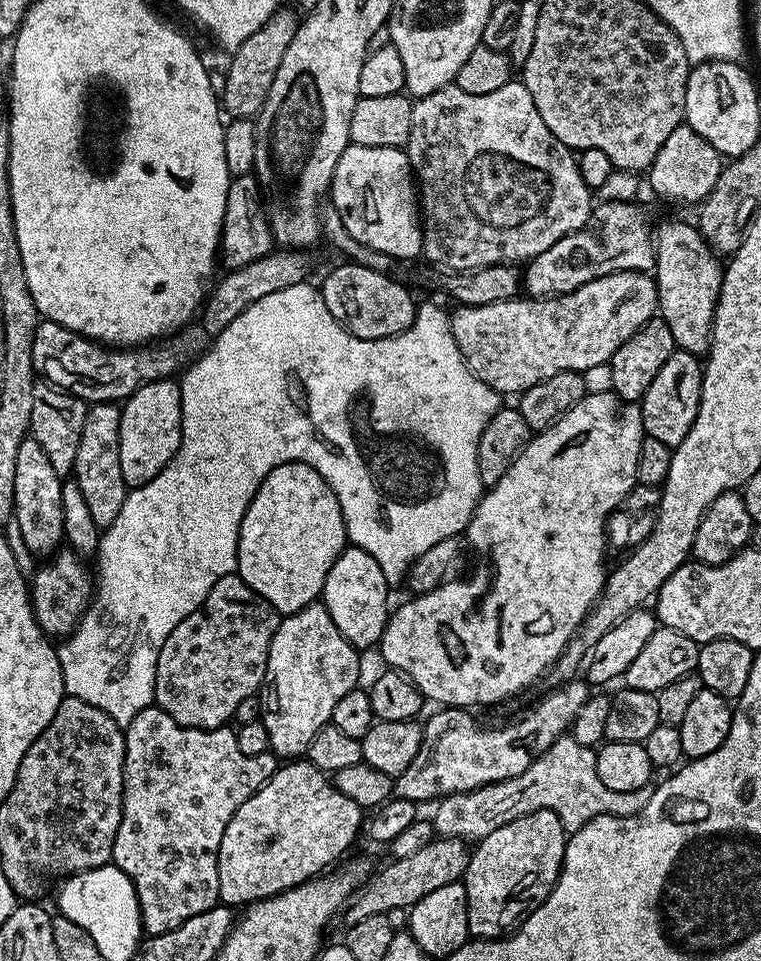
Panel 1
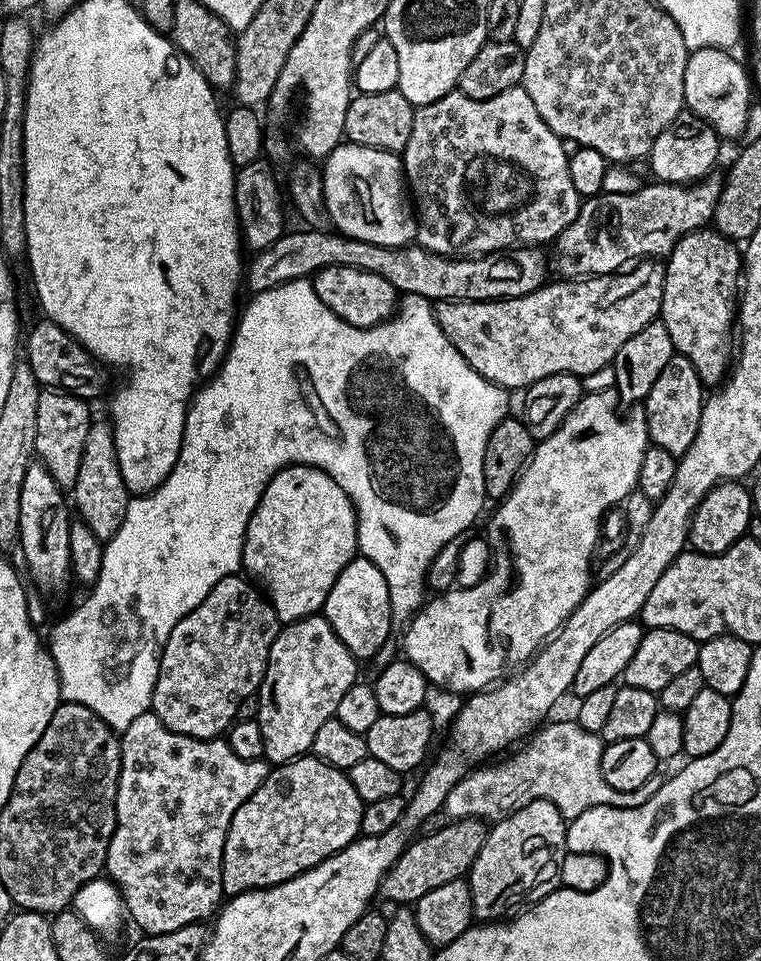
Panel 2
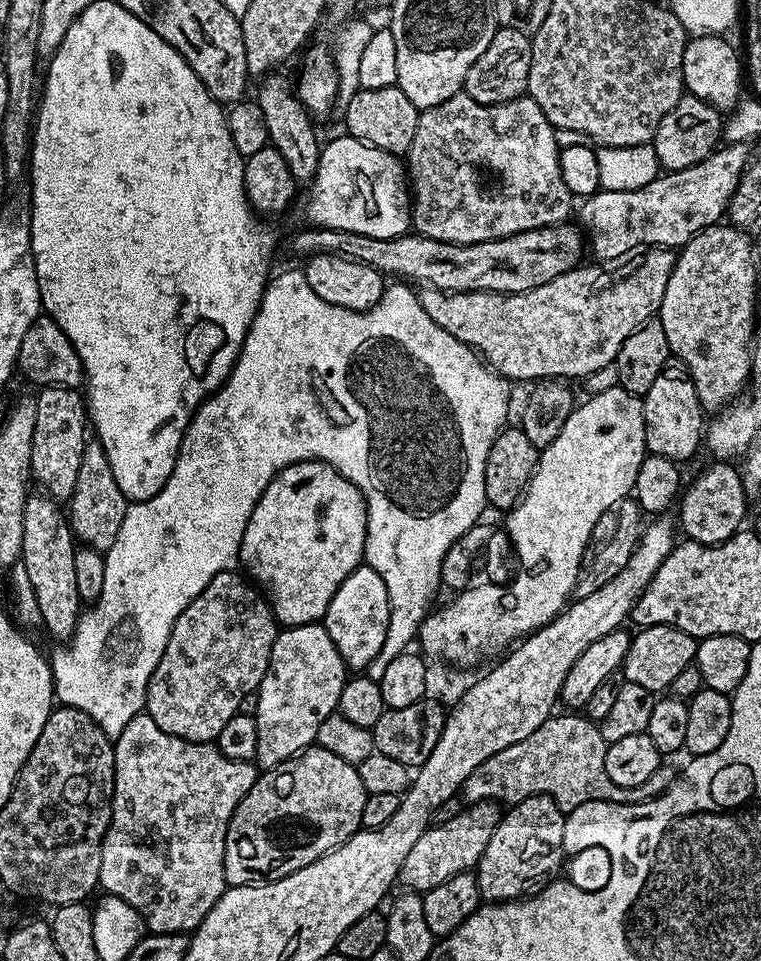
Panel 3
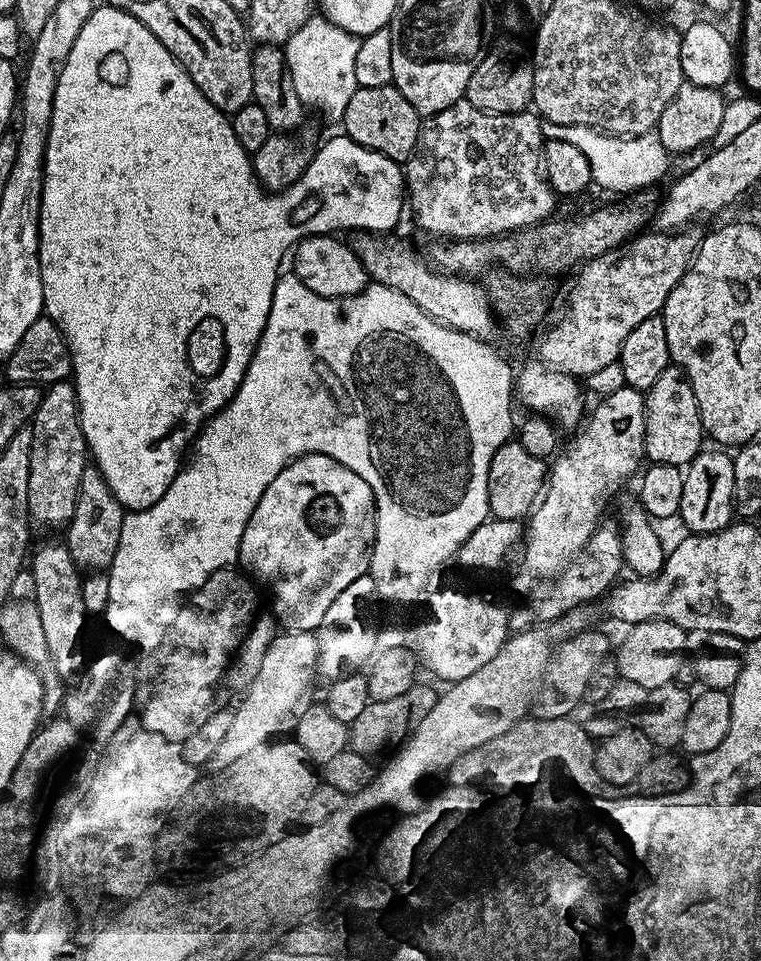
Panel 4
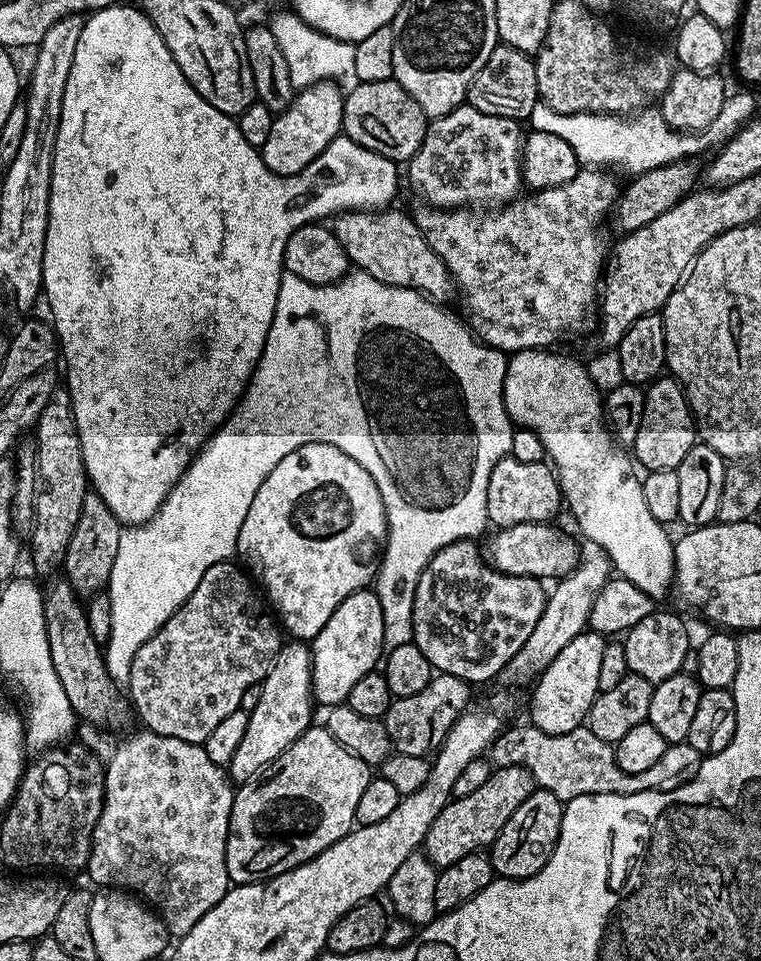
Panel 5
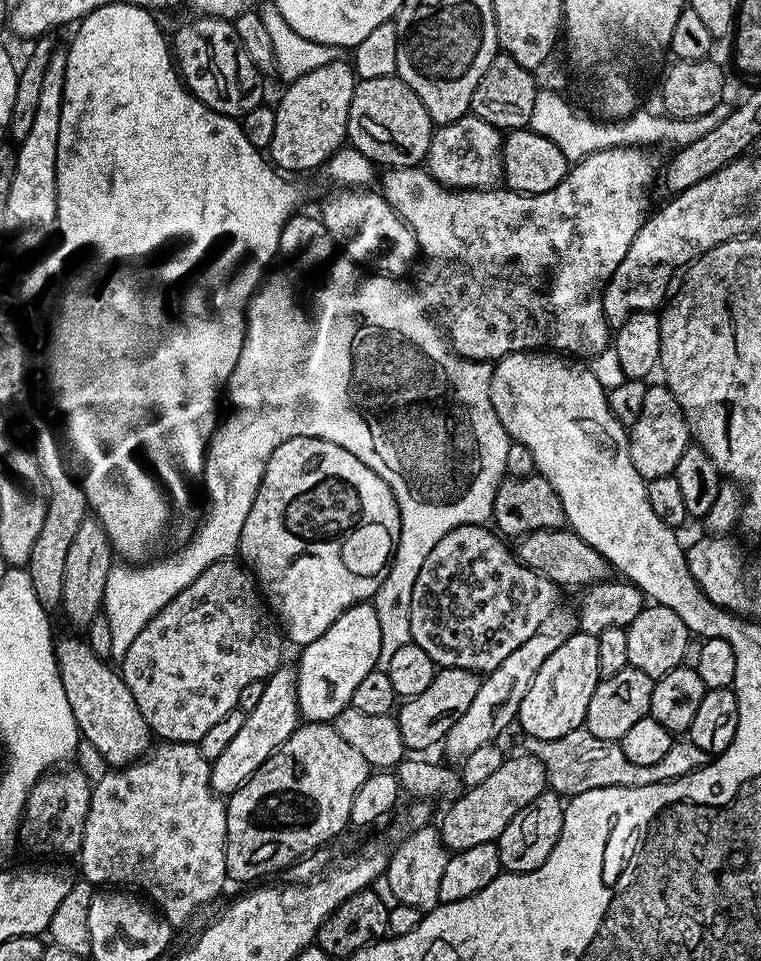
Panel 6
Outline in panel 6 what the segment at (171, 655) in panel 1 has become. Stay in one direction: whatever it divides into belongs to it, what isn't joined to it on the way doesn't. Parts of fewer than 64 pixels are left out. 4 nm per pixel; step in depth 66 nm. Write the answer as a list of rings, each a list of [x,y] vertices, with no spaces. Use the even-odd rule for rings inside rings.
[[[229,558],[210,565],[186,590],[182,590],[146,626],[142,634],[130,642],[130,650],[119,661],[121,678],[130,686],[142,718],[146,718],[153,737],[173,744],[199,745],[206,730],[222,722],[226,714],[237,711],[240,695],[252,680],[267,681],[281,667],[280,651],[285,641],[253,573],[243,563]]]

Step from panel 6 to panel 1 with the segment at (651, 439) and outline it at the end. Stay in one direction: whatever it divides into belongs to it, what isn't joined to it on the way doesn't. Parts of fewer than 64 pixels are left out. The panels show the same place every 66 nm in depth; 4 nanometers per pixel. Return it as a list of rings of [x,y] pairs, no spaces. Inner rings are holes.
[[[677,350],[666,358],[666,366],[658,370],[654,382],[646,390],[644,399],[639,401],[644,434],[650,438],[658,438],[658,442],[666,442],[670,449],[676,449],[690,434],[700,409],[700,381],[702,379],[702,364],[693,352]]]

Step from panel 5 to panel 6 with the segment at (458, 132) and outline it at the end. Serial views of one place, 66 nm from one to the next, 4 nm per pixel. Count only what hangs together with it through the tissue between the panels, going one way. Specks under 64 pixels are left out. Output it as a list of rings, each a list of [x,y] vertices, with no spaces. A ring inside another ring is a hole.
[[[471,114],[449,124],[439,125],[432,133],[426,171],[439,184],[448,188],[491,188],[501,183],[504,175],[504,141],[501,129],[482,122]]]

